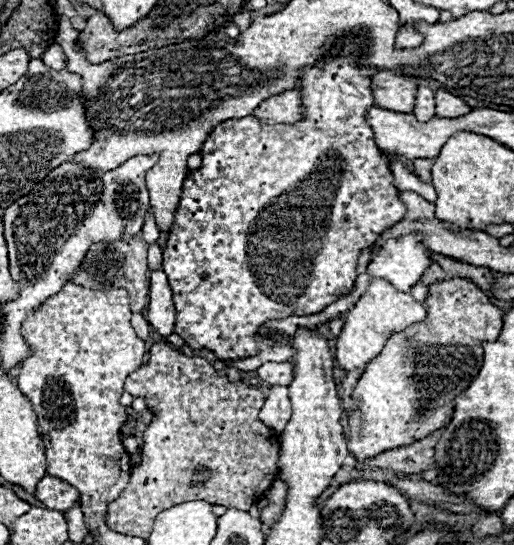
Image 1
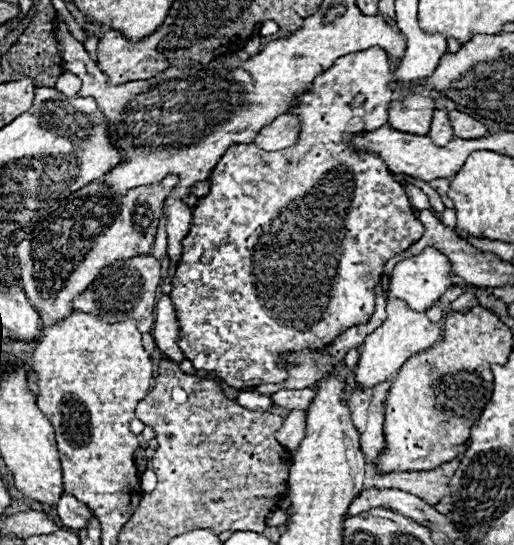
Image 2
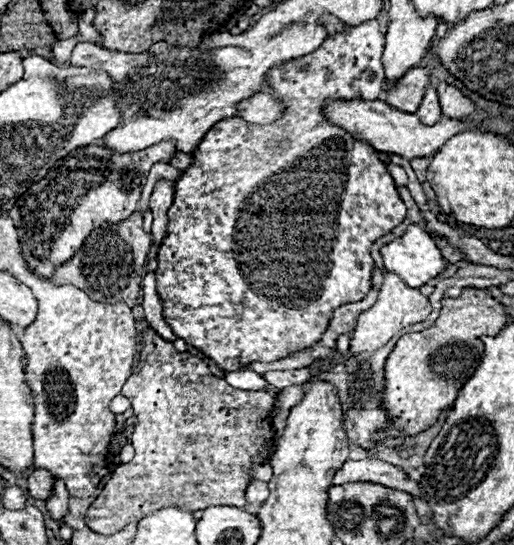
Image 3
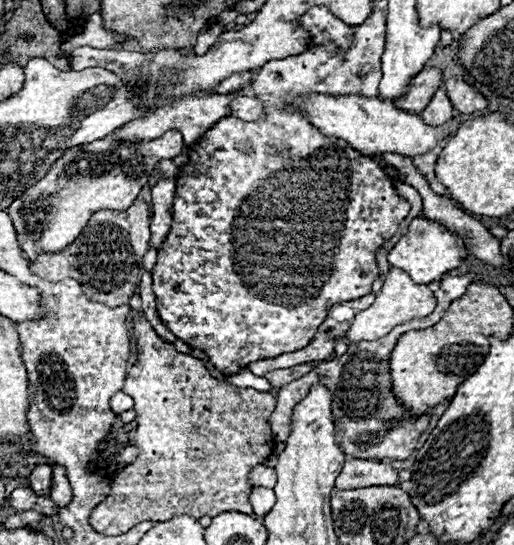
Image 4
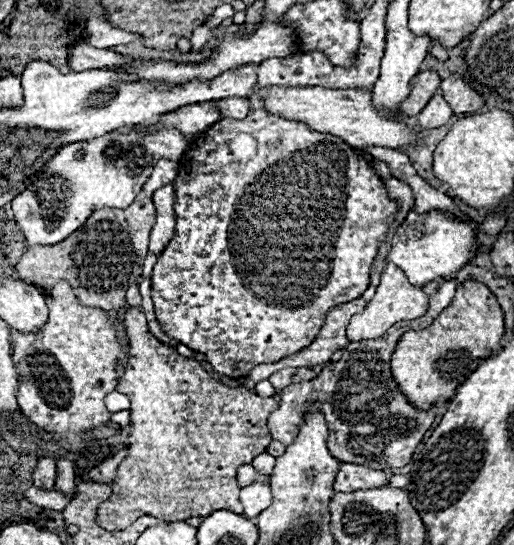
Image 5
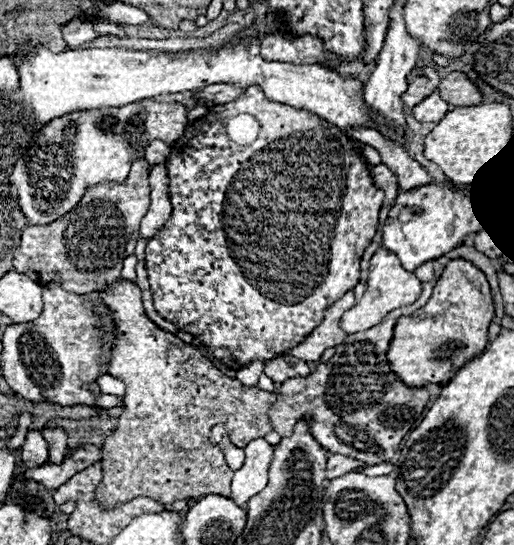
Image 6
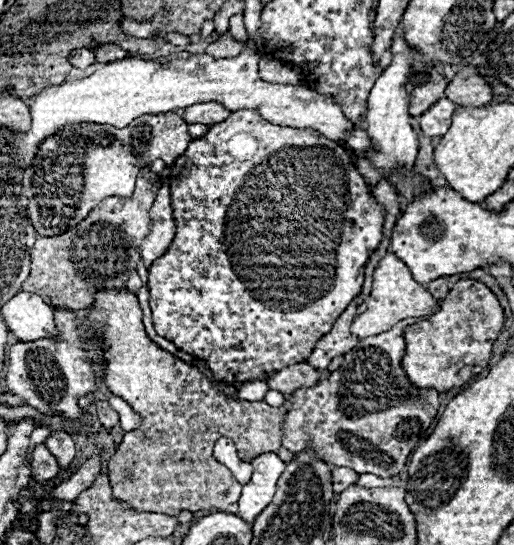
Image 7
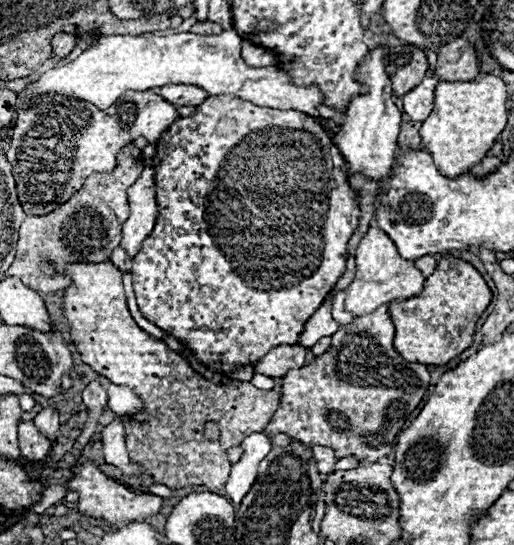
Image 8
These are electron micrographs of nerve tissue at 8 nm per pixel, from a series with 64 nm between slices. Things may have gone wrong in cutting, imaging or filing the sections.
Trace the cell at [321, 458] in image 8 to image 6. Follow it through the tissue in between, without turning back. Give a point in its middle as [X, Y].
[336, 465]

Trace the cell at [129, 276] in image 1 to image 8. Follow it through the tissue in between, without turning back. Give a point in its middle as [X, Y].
[89, 227]

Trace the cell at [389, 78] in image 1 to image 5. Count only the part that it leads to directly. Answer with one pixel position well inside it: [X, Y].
[425, 84]

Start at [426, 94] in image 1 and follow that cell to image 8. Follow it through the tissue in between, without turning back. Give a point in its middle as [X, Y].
[419, 104]

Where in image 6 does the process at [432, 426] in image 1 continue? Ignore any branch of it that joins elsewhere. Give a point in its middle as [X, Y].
[432, 345]

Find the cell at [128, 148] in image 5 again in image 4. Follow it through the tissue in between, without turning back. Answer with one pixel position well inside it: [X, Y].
[102, 174]

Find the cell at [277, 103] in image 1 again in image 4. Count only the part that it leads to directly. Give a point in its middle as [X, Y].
[247, 109]

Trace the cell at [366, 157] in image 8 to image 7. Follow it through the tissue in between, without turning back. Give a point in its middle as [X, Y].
[395, 143]

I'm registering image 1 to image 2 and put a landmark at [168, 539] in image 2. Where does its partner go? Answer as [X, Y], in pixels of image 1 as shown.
[153, 513]

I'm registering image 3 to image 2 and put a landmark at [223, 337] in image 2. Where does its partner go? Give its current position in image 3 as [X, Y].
[211, 314]

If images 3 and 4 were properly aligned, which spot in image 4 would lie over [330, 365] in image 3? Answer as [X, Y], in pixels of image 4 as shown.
[325, 359]

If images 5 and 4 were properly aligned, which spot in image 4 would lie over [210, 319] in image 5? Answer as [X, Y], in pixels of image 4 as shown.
[206, 317]

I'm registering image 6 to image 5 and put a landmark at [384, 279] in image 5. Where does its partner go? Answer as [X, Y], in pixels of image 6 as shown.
[376, 270]

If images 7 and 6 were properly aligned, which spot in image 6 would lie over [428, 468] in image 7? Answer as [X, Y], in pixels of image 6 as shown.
[417, 456]

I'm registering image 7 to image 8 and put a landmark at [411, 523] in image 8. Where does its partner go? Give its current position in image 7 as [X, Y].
[423, 544]

